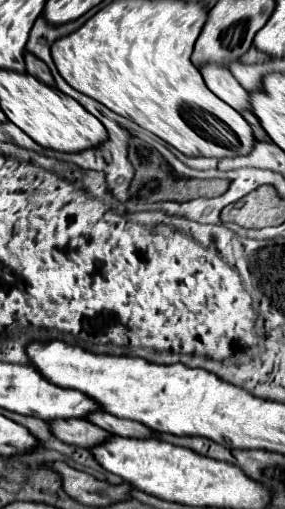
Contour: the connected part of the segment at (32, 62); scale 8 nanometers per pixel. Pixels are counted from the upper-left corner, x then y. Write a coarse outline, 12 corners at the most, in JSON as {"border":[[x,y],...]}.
{"border":[[25,53],[27,73],[45,85],[55,85],[49,67]]}

